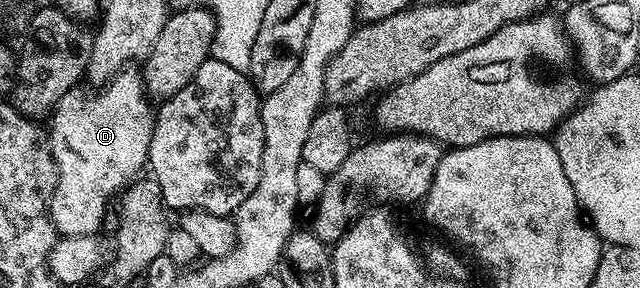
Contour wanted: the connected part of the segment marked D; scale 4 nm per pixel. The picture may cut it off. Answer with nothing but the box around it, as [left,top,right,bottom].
[48,68,154,236]

